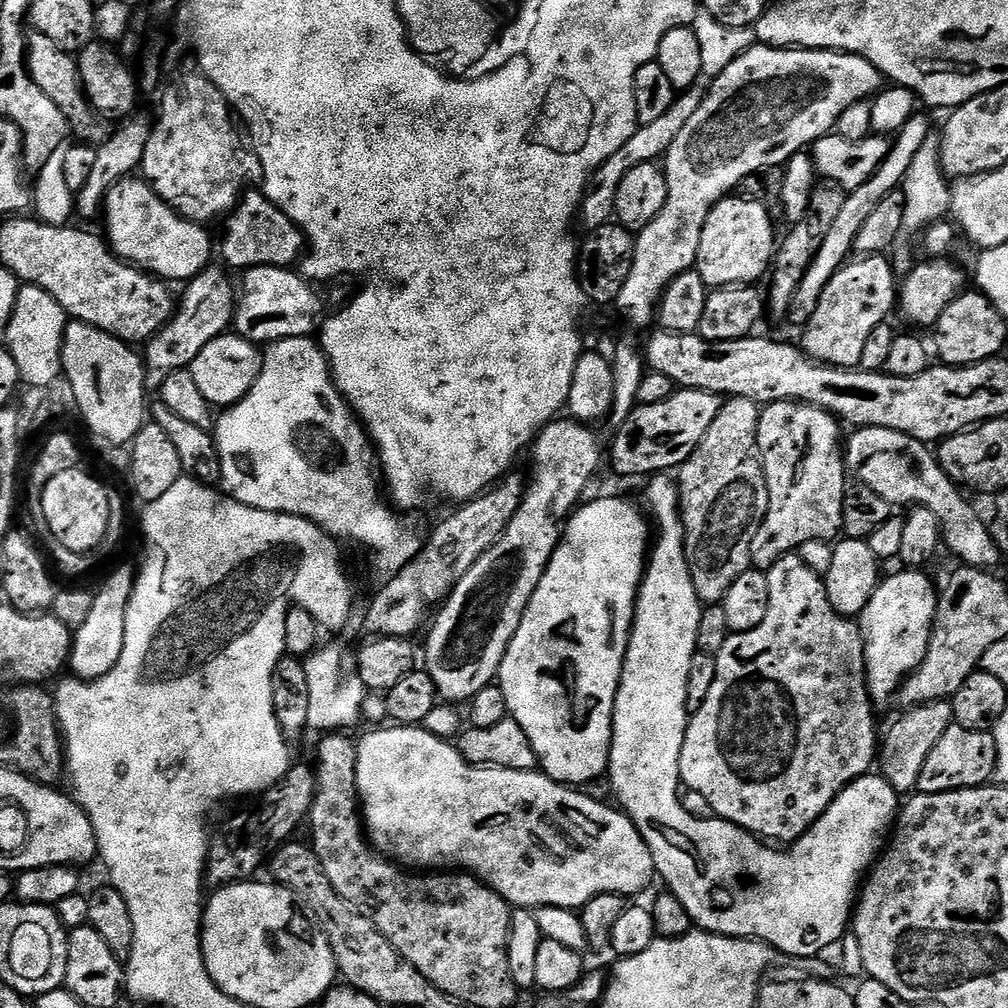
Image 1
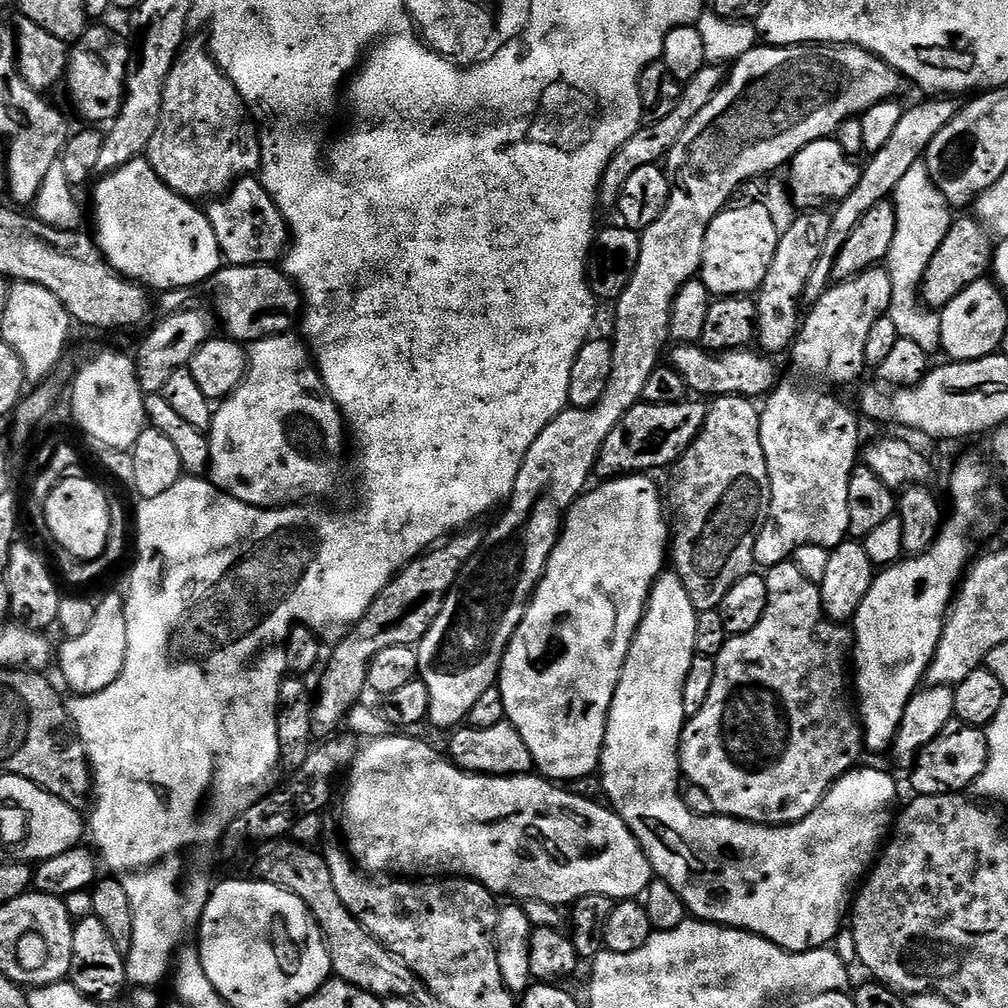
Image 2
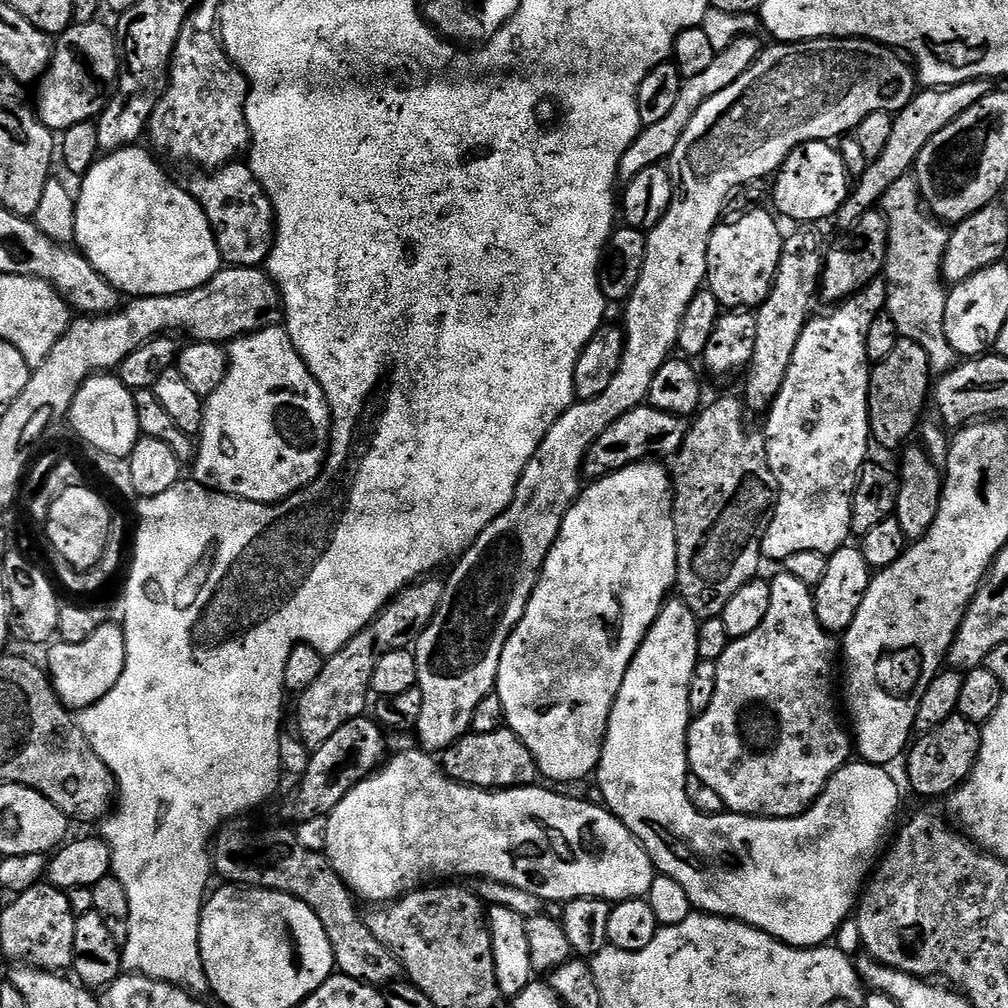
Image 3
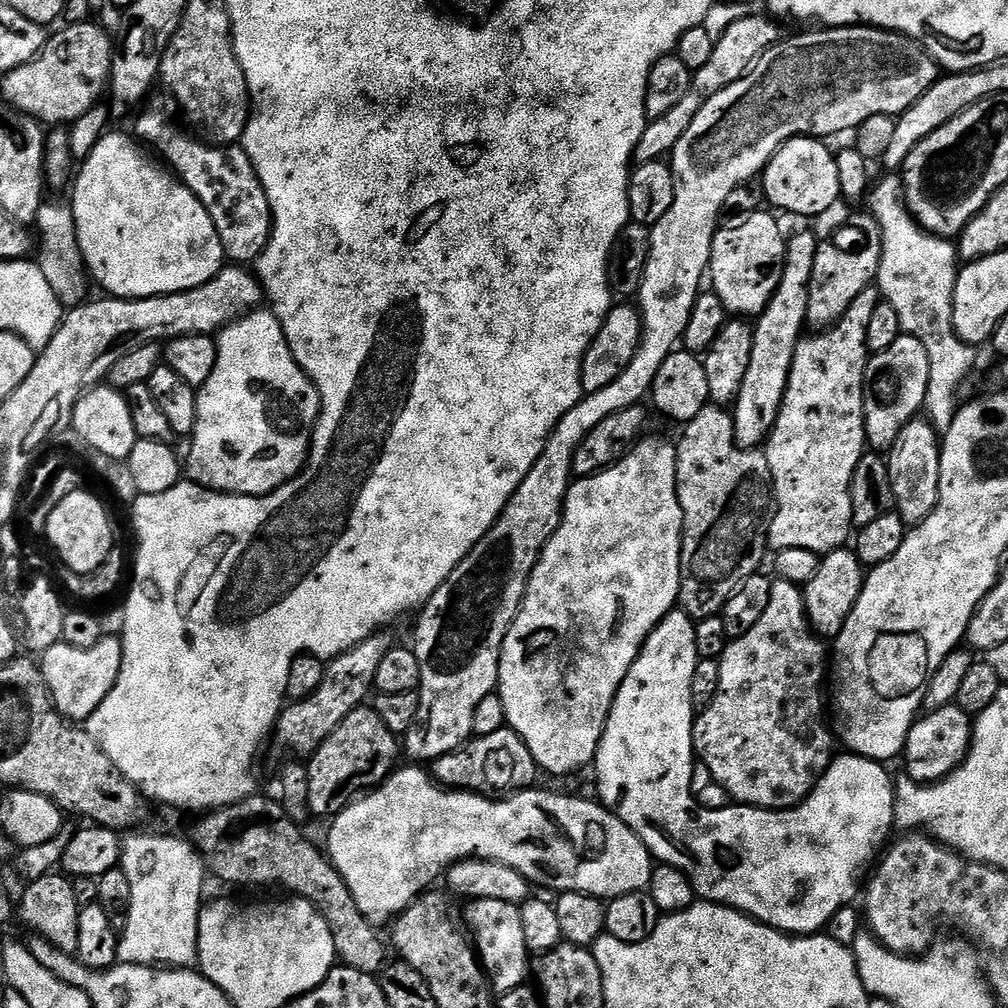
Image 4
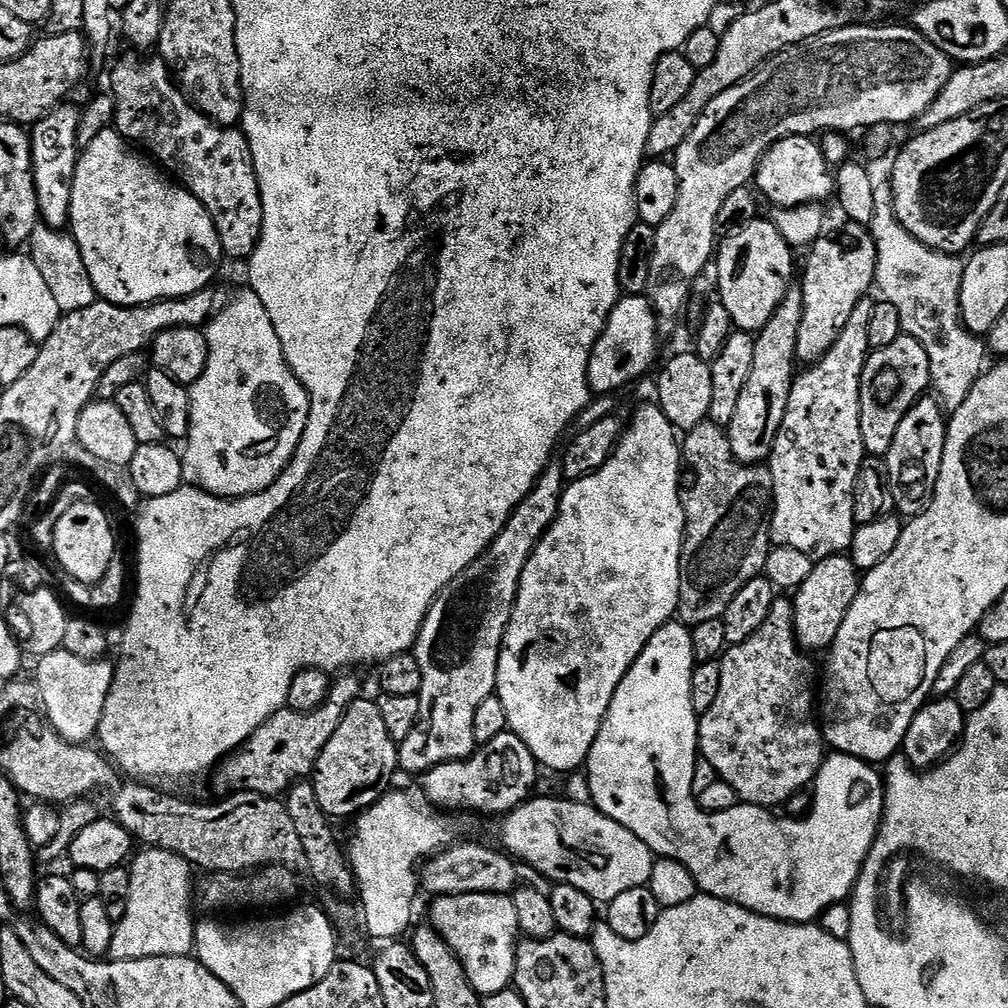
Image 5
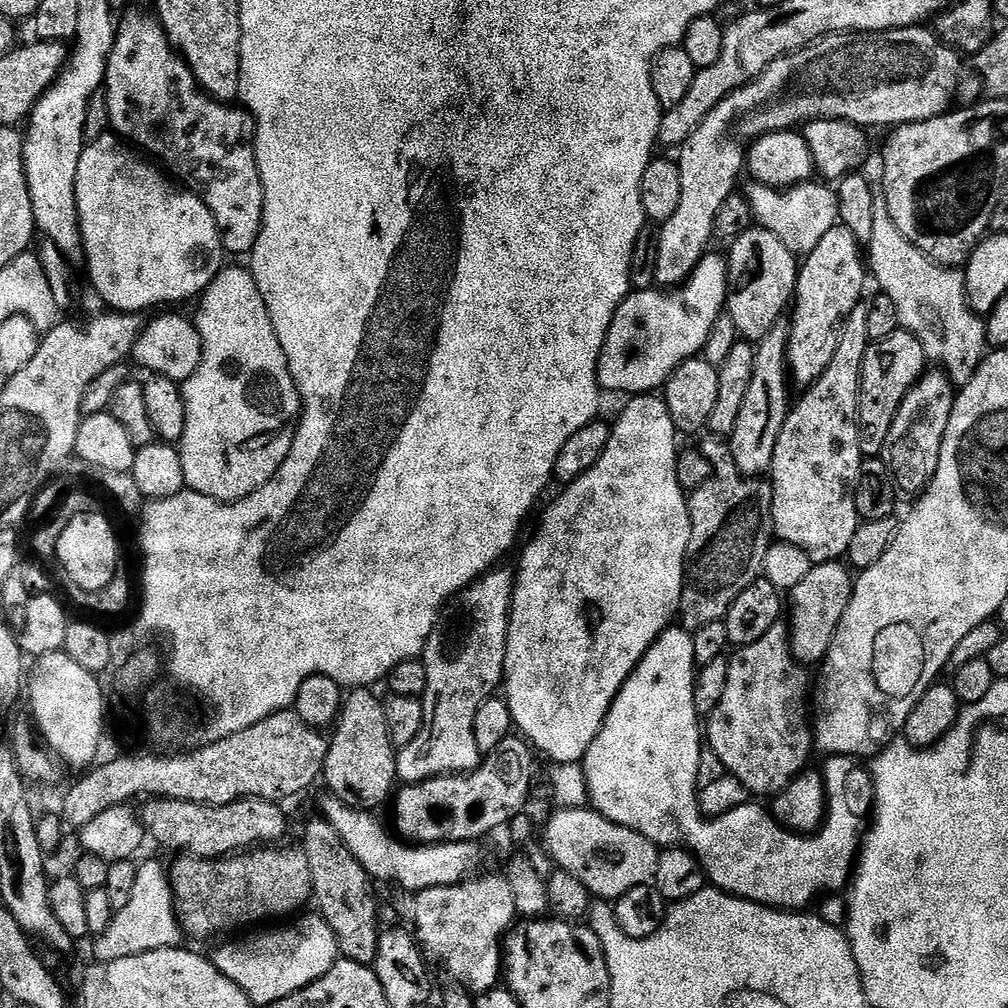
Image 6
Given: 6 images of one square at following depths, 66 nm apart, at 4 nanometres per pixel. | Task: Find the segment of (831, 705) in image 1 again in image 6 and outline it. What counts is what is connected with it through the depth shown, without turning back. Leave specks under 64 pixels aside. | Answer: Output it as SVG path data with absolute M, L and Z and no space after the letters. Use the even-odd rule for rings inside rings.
M781 622L770 626L758 642L750 642L750 646L736 648L731 653L728 665L730 674L726 678L726 690L722 694L722 702L712 711L706 720L706 744L712 747L714 755L727 775L738 778L742 786L753 797L775 797L795 776L809 767L808 759L814 753L814 720L810 715L810 680L809 669L794 658L790 628Z

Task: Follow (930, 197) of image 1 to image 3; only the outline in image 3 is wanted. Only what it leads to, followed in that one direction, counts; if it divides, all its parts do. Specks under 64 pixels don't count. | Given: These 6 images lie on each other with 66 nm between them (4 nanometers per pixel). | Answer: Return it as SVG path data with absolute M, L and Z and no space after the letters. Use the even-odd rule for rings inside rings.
M912 174L898 178L898 182L894 182L890 190L886 190L879 207L888 220L888 253L882 273L882 279L888 286L886 315L894 318L894 326L898 326L903 339L913 340L915 344L922 346L922 350L926 350L928 366L933 373L951 372L958 363L958 357L954 346L950 346L950 341L946 339L944 323L949 289L946 287L944 277L940 274L942 258L946 254L948 245L949 229L928 211L924 201L920 199L920 187L915 175Z

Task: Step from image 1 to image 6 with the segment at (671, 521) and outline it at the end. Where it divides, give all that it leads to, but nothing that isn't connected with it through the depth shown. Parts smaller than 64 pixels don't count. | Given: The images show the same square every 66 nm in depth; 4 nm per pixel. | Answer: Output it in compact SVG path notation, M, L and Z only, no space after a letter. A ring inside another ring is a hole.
M669 626L664 633L657 638L650 646L647 654L640 659L640 664L634 671L629 674L618 695L616 701L610 706L608 716L604 719L604 725L600 727L600 732L594 738L590 750L584 755L582 767L584 776L588 779L588 798L591 807L605 816L607 820L614 821L615 824L621 824L627 828L633 828L636 832L641 832L646 839L652 844L659 846L661 849L666 848L686 848L692 855L697 856L700 863L704 866L704 875L710 881L711 887L720 888L724 892L730 893L731 896L737 896L750 902L758 902L766 905L767 908L783 908L785 910L804 910L809 907L815 896L823 897L825 894L836 894L841 891L840 887L847 885L854 875L854 869L857 859L860 855L860 846L866 835L866 829L870 823L870 817L874 811L876 802L876 787L872 781L871 771L864 768L859 759L851 756L828 756L826 762L828 765L822 768L824 778L824 790L826 793L826 815L824 823L820 825L815 834L801 834L791 832L783 824L776 821L767 807L759 808L756 802L749 803L743 808L736 809L734 819L736 819L736 840L724 840L724 823L720 818L709 818L700 811L700 801L698 799L698 783L696 784L696 771L700 768L700 744L702 748L702 724L696 714L694 706L694 686L696 685L696 673L698 665L694 658L694 642L692 633L680 626Z

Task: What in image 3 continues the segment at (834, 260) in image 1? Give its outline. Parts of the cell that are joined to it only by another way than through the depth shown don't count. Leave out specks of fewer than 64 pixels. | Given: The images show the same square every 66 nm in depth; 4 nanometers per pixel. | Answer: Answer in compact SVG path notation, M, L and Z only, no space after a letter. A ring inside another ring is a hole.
M971 80L955 84L953 88L924 88L917 91L916 97L900 112L892 116L890 138L887 139L886 148L878 158L870 161L868 168L855 181L854 187L849 191L846 202L838 213L838 220L847 226L854 226L867 212L873 211L880 200L898 182L898 178L909 175L915 169L918 154L922 154L922 146L938 134L938 130L946 130L954 118L966 114L970 106L974 106L982 98L986 98L994 91L991 80Z

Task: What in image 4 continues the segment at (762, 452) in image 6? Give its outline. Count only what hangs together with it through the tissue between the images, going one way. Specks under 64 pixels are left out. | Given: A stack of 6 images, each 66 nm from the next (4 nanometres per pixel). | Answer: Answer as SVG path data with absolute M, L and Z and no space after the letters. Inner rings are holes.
M812 232L789 235L784 250L784 269L774 298L762 315L754 320L754 351L750 354L750 366L746 378L742 378L742 390L731 409L736 445L740 448L759 449L778 422L784 391L790 378L796 347L806 332L808 307L810 306L810 274L814 274L814 257L821 241Z

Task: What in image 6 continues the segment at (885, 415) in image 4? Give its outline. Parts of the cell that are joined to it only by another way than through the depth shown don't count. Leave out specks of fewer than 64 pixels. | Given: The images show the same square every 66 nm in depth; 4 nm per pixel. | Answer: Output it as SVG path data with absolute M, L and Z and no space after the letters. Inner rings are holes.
M901 330L890 334L890 338L882 338L869 343L860 375L860 451L865 457L876 458L885 451L890 426L894 422L906 394L920 381L925 371L926 357L918 338L914 338L914 334Z

